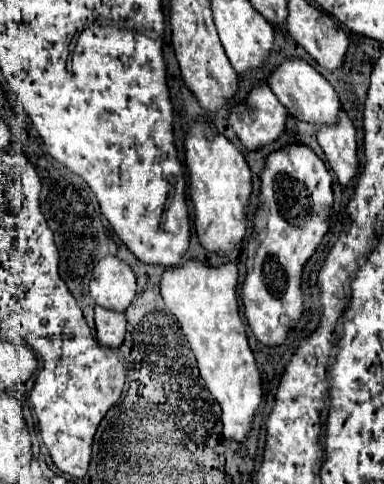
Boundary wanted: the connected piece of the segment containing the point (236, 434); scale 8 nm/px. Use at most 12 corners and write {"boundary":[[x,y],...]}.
{"boundary":[[190,259],[160,293],[182,325],[224,435],[262,399],[238,269]]}

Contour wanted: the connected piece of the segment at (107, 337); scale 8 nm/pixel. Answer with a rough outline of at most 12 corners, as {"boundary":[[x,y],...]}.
{"boundary":[[94,309],[96,339],[118,349],[126,337],[124,313]]}

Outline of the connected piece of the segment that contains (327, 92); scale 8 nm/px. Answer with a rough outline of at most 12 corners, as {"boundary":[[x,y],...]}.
{"boundary":[[282,59],[268,85],[314,127],[336,119],[334,87],[308,61]]}

